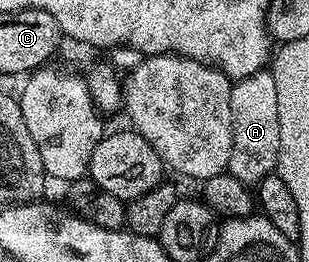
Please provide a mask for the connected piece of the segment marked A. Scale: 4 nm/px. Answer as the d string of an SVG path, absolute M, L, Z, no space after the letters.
M269 69L257 70L255 74L237 79L230 88L230 111L232 112L232 148L228 172L247 184L257 184L265 174L275 173L280 156L280 108L276 104L276 80Z

